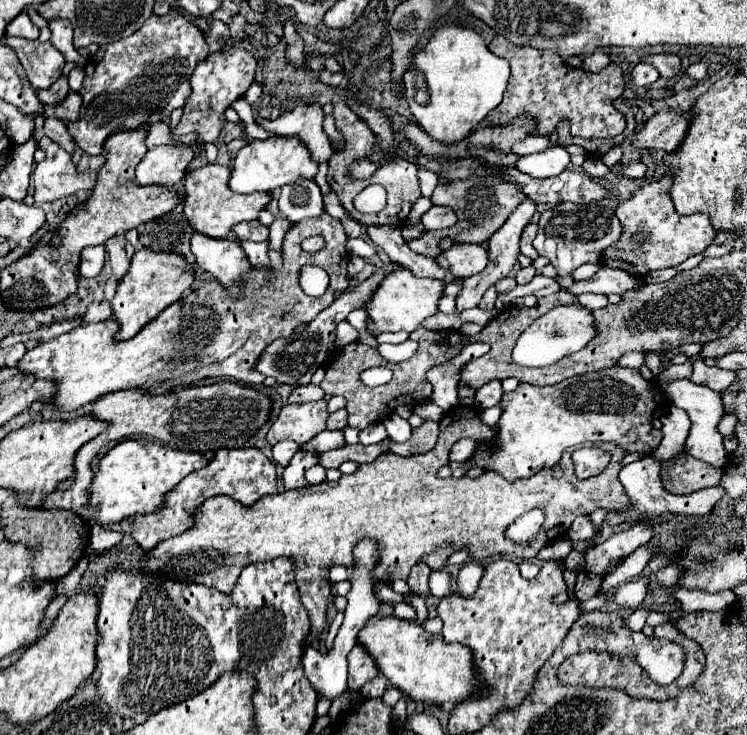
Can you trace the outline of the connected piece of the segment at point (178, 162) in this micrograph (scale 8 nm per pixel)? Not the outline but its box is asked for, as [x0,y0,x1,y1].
[136,142,194,186]

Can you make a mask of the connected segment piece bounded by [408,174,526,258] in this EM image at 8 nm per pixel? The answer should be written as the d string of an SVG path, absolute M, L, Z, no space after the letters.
M478 176L478 178L468 178L468 180L454 180L446 186L436 186L434 194L432 194L432 202L434 204L444 204L444 206L452 206L452 210L458 214L458 224L448 228L448 230L434 230L434 232L424 232L422 238L410 240L410 250L422 254L422 256L432 256L436 258L442 250L440 250L440 240L442 238L450 238L450 240L458 240L462 242L472 242L472 244L482 244L486 242L496 230L500 230L500 226L506 222L506 218L510 216L510 212L524 200L526 196L518 190L518 186L514 184L504 184L500 178L494 176Z

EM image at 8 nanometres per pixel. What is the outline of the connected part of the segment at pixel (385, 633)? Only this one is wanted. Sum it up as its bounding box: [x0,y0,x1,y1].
[358,616,474,706]

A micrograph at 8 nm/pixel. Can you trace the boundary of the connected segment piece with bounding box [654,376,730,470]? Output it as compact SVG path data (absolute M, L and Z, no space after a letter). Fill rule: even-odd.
M654 376L654 380L658 382L660 390L668 396L668 400L670 400L672 404L676 404L678 408L684 408L684 410L688 412L690 420L692 420L692 428L690 428L690 434L688 434L688 440L686 440L684 450L686 450L690 456L694 456L694 458L698 458L698 460L704 460L704 462L712 464L714 468L720 468L720 470L726 468L730 456L728 456L728 452L724 450L724 446L722 446L722 436L720 436L718 430L716 430L720 418L724 416L722 396L720 396L718 392L710 390L708 386L700 386L700 384L690 382L688 378L674 380L674 382L670 382L670 384L660 382L658 376Z

